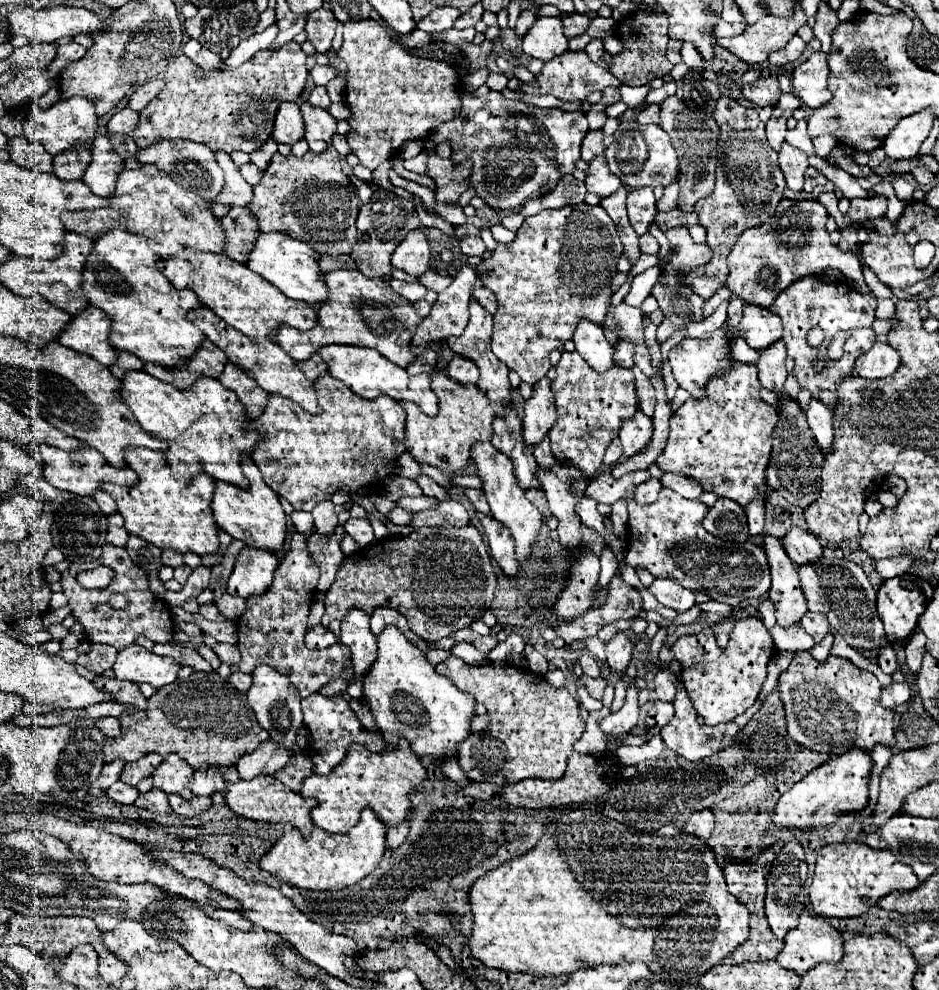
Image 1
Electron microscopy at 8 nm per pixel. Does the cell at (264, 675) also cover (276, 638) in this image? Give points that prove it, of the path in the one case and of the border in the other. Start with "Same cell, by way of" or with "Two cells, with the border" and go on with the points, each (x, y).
Two cells, with the border (252, 675), (256, 666), (267, 664), (280, 672), (280, 674), (288, 676), (290, 682), (300, 692), (301, 699)

